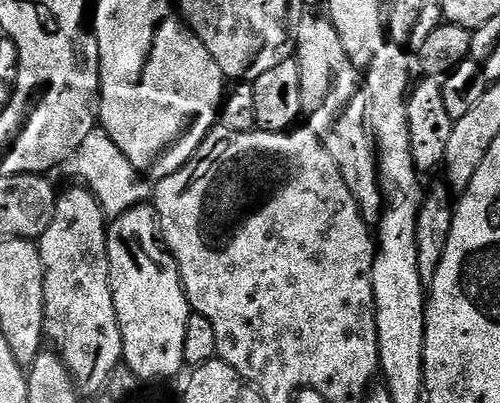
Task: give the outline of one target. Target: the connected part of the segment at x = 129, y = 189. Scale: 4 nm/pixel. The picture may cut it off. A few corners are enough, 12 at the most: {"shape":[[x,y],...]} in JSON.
{"shape":[[101,127],[70,158],[108,218],[148,200],[143,174]]}

